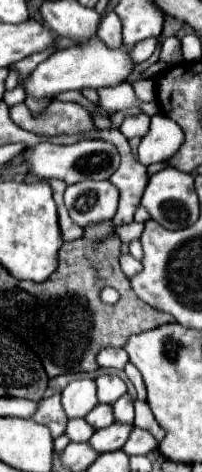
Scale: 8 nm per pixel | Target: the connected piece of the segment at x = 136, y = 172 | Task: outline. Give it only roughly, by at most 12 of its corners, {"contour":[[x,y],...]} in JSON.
{"contour":[[117,129],[87,137],[111,141],[121,167],[111,181],[121,191],[113,225],[131,223],[149,181],[147,167],[133,157]]}

